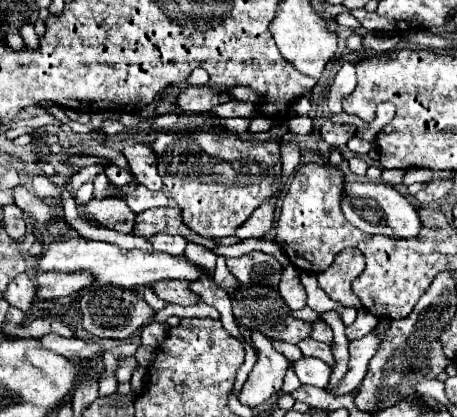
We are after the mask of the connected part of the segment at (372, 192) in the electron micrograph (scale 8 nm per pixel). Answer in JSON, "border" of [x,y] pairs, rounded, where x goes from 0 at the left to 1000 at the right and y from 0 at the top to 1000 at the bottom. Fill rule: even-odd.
{"border":[[[757,436],[748,508],[766,537],[801,561],[840,561],[862,571],[910,571],[923,547],[923,528],[910,499],[858,446],[840,436]]]}

